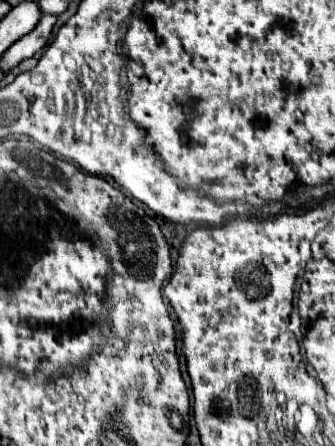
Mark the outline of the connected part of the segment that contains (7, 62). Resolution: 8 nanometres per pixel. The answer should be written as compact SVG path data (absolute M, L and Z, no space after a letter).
M43 15L41 21L37 23L37 27L35 27L31 33L27 33L27 35L21 37L19 41L15 41L15 43L5 51L5 55L1 57L1 69L7 73L11 67L19 65L23 59L33 57L41 47L45 47L45 45L47 45L47 39L49 39L49 35L51 35L51 31L53 31L55 21L57 21L57 17L53 17L53 15Z

